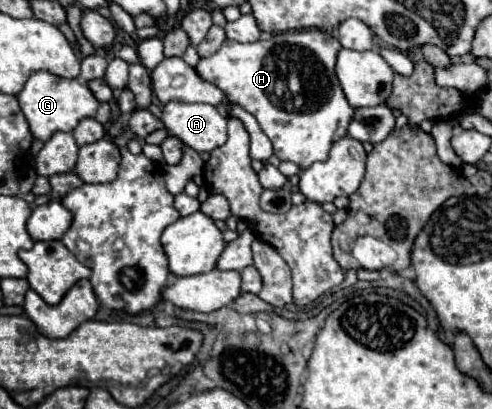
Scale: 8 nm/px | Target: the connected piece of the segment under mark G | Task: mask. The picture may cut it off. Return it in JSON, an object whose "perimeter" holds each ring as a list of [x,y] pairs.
{"perimeter":[[[37,71],[29,77],[23,91],[19,93],[19,103],[29,121],[33,137],[41,141],[47,141],[55,131],[73,131],[73,127],[77,127],[81,119],[95,117],[99,107],[99,101],[95,99],[87,83],[81,83],[79,79],[57,77],[47,71]]]}

